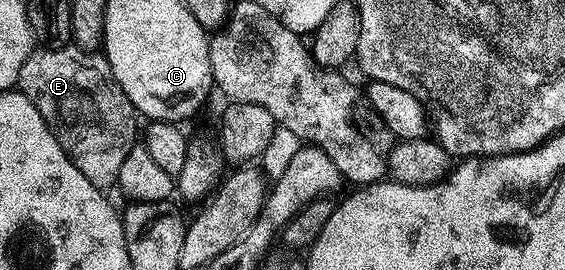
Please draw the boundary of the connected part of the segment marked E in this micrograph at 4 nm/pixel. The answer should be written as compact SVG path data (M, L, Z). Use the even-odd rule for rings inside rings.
M73 46L39 47L24 62L17 87L34 103L36 110L40 110L76 170L80 170L92 186L113 189L128 150L136 147L134 139L137 136L139 139L140 124L138 128L139 117L124 90L118 88L105 55Z

